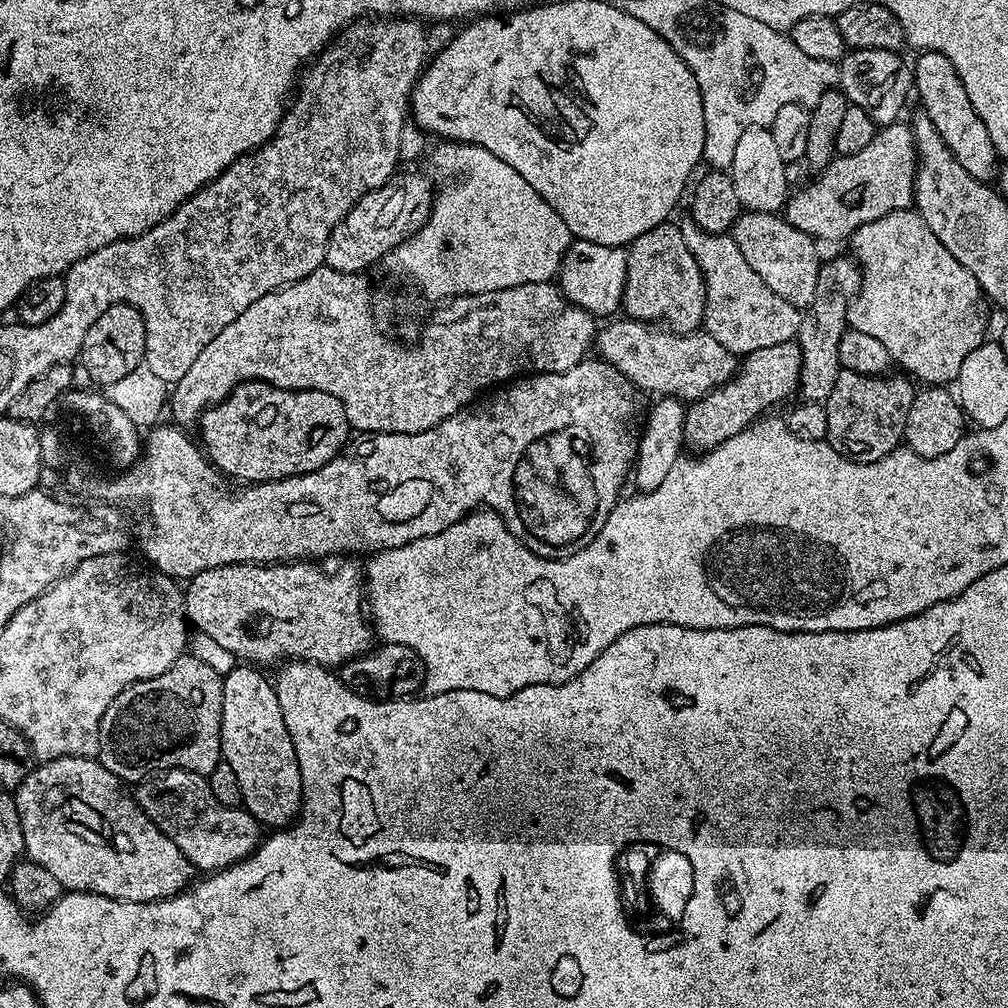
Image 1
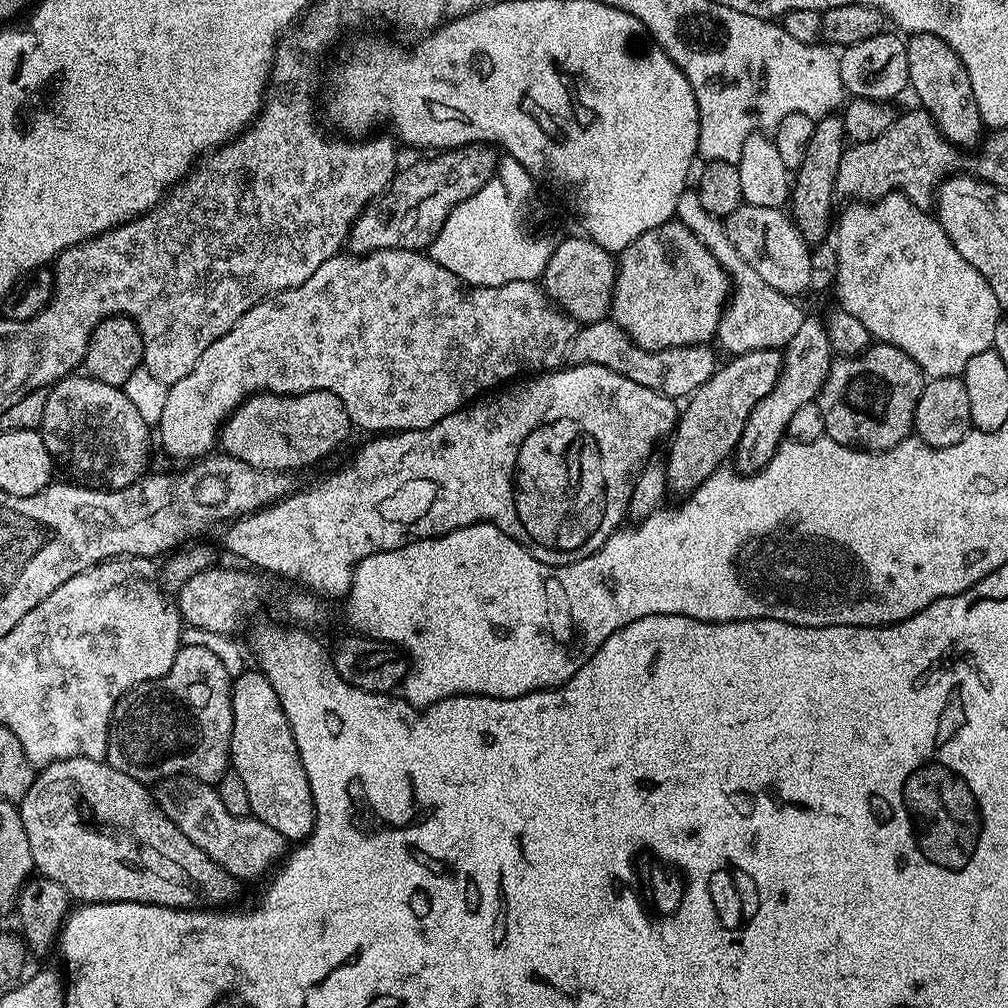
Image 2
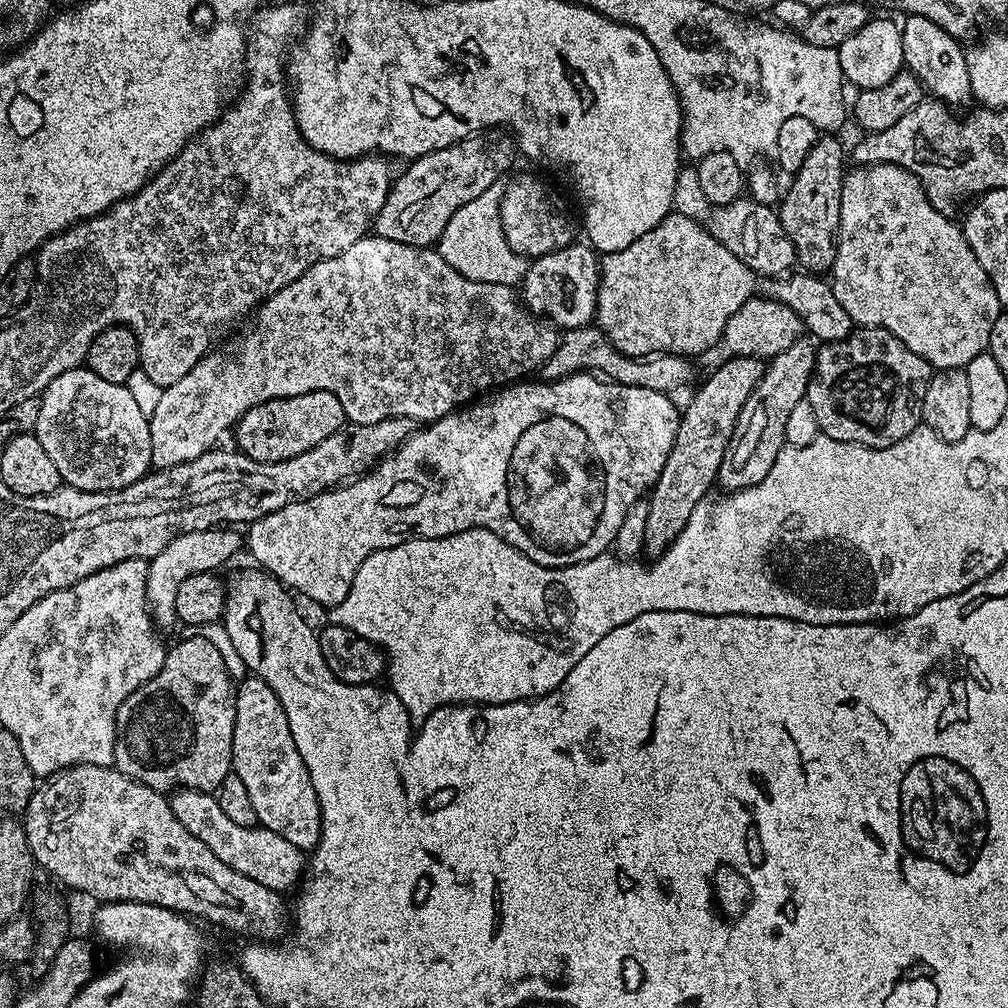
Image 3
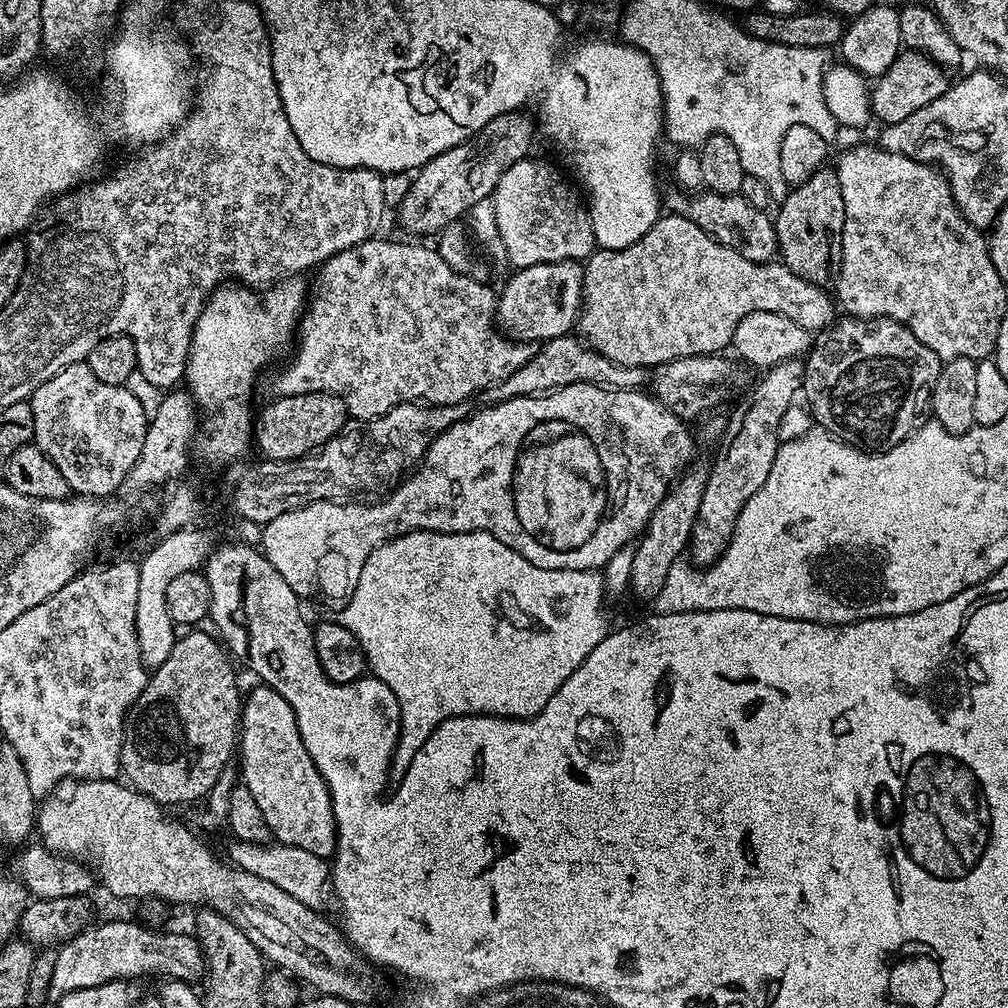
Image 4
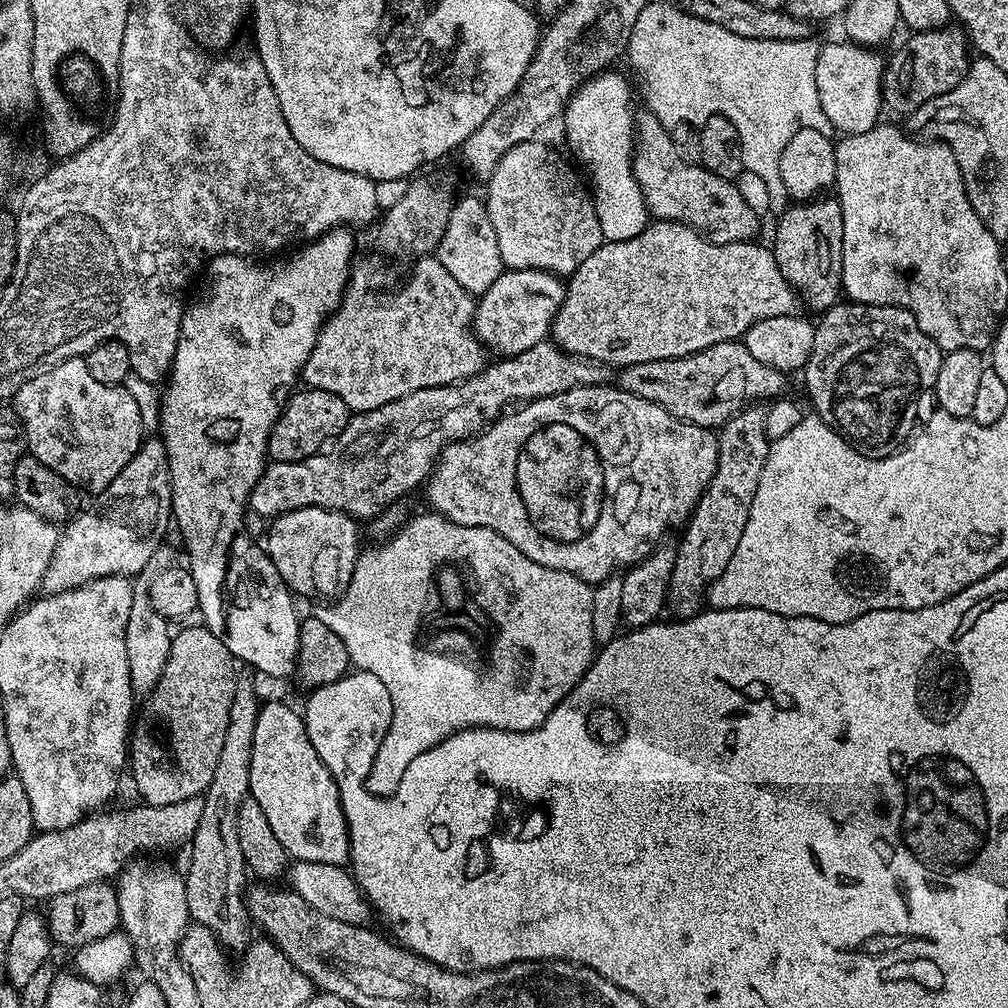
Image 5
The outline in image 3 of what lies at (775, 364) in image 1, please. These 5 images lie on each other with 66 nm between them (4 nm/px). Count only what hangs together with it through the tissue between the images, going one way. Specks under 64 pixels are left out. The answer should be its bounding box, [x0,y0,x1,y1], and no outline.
[644,356,766,557]

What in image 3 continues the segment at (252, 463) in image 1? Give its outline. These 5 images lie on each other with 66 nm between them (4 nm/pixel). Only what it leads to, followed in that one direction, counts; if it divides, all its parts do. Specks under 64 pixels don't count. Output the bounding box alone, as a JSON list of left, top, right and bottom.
[235,392,344,462]

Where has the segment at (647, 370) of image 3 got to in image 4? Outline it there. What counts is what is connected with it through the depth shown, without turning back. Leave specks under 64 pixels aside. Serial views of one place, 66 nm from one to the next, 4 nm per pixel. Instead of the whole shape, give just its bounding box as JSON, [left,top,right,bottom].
[486,334,646,402]

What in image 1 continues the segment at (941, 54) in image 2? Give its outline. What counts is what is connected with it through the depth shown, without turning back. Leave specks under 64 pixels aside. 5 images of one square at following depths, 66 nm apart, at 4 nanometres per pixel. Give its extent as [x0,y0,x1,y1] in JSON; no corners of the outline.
[911,52,998,181]

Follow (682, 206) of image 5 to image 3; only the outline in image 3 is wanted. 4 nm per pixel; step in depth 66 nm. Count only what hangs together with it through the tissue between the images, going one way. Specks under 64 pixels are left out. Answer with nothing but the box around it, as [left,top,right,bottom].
[706,198,797,278]

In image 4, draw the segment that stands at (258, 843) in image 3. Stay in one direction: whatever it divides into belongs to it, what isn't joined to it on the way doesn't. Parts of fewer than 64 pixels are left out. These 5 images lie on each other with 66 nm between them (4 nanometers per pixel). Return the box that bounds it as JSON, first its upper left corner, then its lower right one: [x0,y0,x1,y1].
[231,840,330,910]

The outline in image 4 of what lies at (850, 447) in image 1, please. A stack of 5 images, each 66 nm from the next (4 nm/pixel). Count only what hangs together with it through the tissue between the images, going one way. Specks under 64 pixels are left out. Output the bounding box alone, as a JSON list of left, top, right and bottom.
[802,315,941,450]

